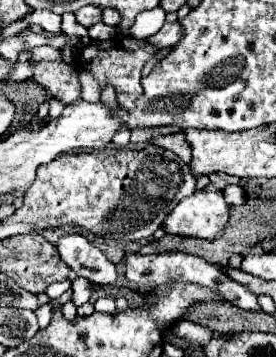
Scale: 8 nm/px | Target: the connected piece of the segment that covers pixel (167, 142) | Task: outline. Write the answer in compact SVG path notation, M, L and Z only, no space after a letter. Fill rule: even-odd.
M182 131L180 133L174 133L174 135L156 137L152 143L178 153L178 157L182 157L182 161L186 161L186 163L192 161L192 149L190 149L190 143L186 141L186 135Z

